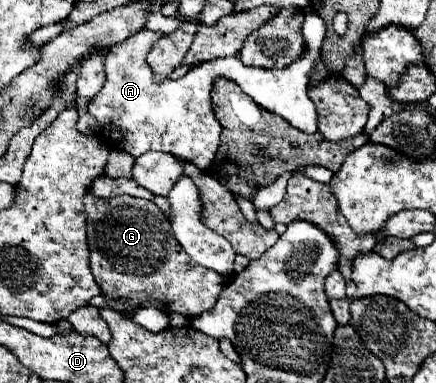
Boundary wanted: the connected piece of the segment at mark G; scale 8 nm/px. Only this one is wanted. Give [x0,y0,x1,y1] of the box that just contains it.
[85,195,225,319]

